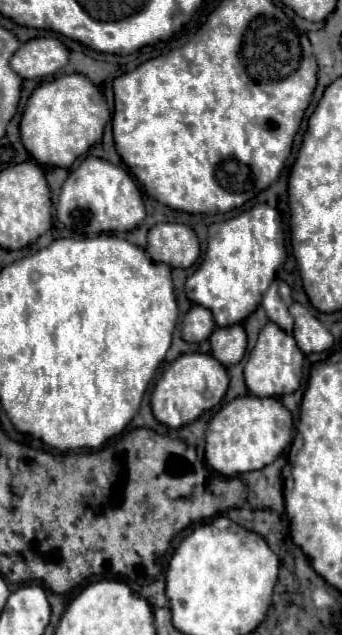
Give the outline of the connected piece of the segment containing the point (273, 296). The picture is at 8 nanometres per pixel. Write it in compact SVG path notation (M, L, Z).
M275 279L269 290L263 294L261 306L265 308L269 320L279 324L285 332L293 331L293 320L289 313L289 307L293 303L292 291L289 285L281 279Z

